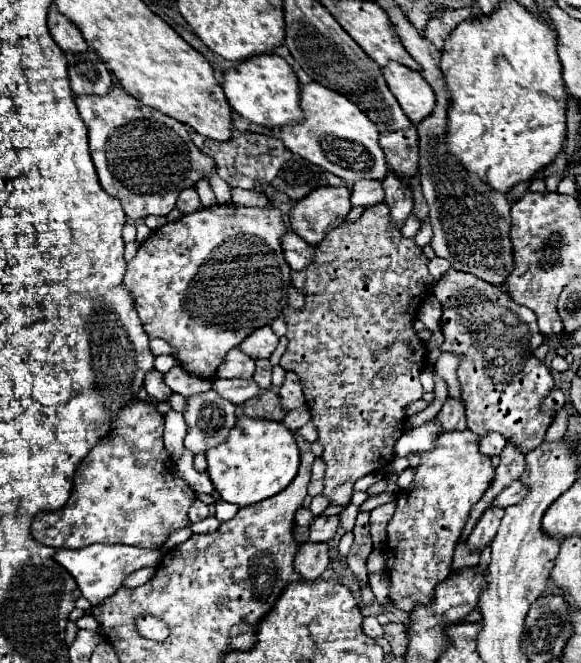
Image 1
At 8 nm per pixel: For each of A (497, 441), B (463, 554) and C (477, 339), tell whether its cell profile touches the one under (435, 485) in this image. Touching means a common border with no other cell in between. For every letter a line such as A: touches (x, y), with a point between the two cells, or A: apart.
A: touches (481, 451)
B: touches (453, 555)
C: touches (474, 432)

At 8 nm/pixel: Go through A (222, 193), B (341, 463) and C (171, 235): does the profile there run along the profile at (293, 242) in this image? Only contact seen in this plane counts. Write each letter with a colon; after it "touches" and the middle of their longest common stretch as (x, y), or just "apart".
A: apart
B: touches (310, 264)
C: touches (284, 252)

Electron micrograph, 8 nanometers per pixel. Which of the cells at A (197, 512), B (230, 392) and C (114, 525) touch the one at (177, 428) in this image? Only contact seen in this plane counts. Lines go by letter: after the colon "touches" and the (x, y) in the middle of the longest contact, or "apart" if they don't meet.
A: apart
B: apart
C: touches (163, 443)

